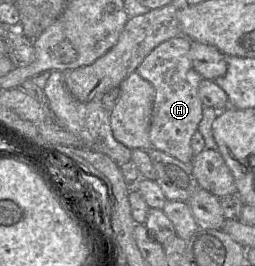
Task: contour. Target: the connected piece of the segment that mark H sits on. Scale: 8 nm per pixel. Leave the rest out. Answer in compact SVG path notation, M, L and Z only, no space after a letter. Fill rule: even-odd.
M186 36L173 37L155 47L135 70L155 89L149 130L151 146L185 164L192 163L191 138L198 130L204 106L198 95L202 77L192 65L190 47L191 41Z

